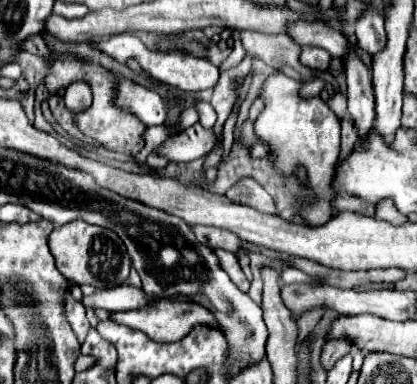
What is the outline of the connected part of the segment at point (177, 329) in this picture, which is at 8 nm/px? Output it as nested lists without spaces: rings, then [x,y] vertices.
[[[162,300],[162,304],[150,304],[150,308],[140,308],[134,312],[116,312],[114,320],[142,330],[154,342],[176,342],[198,324],[222,330],[218,320],[204,306],[170,304],[170,300]]]

